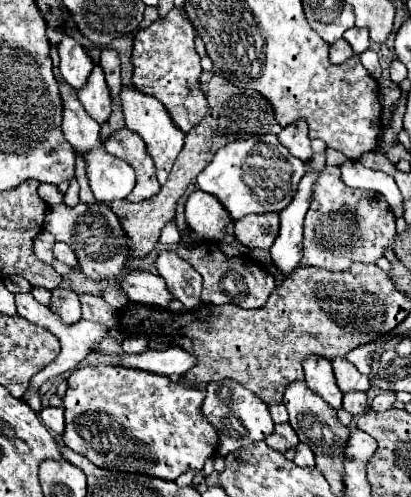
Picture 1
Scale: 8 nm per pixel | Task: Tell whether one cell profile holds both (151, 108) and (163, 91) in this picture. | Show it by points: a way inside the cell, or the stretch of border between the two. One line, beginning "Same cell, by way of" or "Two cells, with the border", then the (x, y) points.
Two cells, with the border (133, 87), (140, 93), (151, 95), (158, 99), (158, 101), (161, 101), (166, 106), (166, 109), (168, 109), (168, 113), (173, 117), (175, 123)

